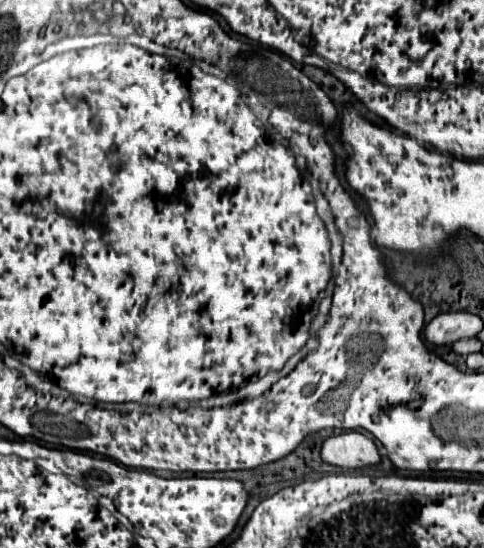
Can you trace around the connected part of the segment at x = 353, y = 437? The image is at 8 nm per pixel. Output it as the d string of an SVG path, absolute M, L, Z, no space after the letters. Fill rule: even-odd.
M347 431L335 437L329 437L323 443L321 457L325 463L343 467L343 469L363 469L375 467L381 463L377 445L359 431Z

